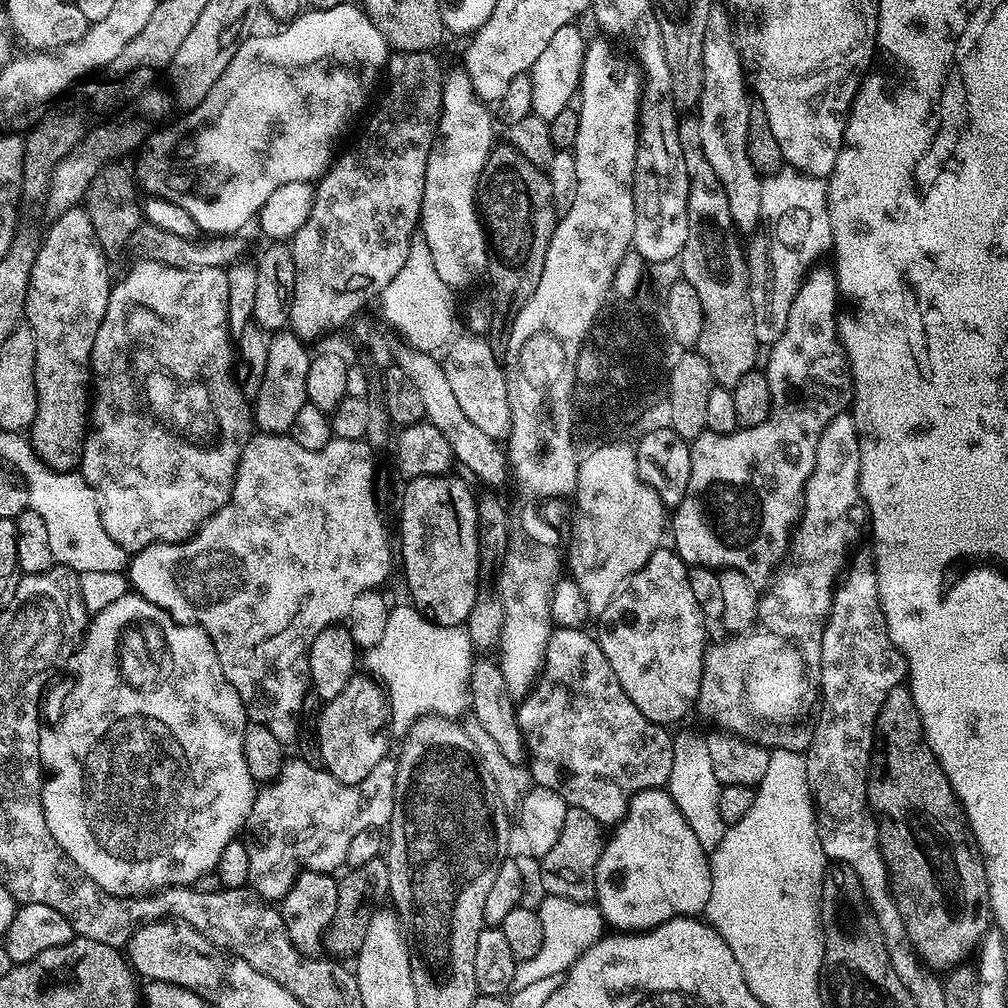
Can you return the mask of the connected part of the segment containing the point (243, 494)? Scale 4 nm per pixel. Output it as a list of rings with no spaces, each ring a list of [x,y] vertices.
[[[260,432],[248,437],[246,446],[240,455],[240,465],[236,467],[236,481],[232,487],[232,496],[210,517],[189,540],[179,544],[151,544],[135,553],[126,568],[127,583],[135,595],[146,598],[151,604],[157,604],[168,613],[177,624],[195,624],[210,638],[222,666],[222,674],[238,690],[248,711],[248,719],[254,724],[264,724],[274,738],[286,746],[297,739],[296,715],[304,704],[304,695],[309,695],[308,647],[312,640],[322,634],[324,628],[332,624],[347,621],[350,605],[354,598],[363,592],[371,592],[381,587],[380,583],[392,572],[394,564],[394,544],[388,541],[388,528],[384,525],[384,516],[380,513],[380,504],[376,501],[376,460],[372,457],[373,445],[364,440],[331,439],[318,450],[303,449],[288,434],[272,436],[269,432]]]

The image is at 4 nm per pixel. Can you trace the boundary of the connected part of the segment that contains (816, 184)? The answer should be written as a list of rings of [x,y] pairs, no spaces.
[[[787,166],[772,176],[763,177],[762,210],[755,233],[756,241],[748,252],[748,297],[754,314],[757,345],[770,346],[782,338],[790,306],[806,273],[824,251],[833,247],[832,223],[828,213],[828,185],[821,177],[807,176]]]

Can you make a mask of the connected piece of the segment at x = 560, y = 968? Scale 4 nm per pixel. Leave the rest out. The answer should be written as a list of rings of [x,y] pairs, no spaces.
[[[545,895],[544,905],[539,905],[538,911],[542,922],[542,950],[534,954],[534,958],[519,961],[514,970],[511,991],[522,990],[524,986],[533,985],[542,978],[551,975],[565,974],[572,967],[579,956],[586,951],[591,944],[597,944],[606,932],[606,921],[595,903],[579,904],[566,898]]]

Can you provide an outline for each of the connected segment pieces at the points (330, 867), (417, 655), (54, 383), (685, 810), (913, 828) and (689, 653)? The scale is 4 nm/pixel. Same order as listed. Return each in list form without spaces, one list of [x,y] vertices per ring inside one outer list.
[[[296,758],[285,763],[275,780],[265,783],[257,791],[256,801],[248,816],[246,843],[250,854],[250,874],[248,884],[269,902],[279,902],[290,890],[302,870],[335,873],[335,868],[343,869],[346,864],[346,850],[354,834],[367,828],[383,829],[390,822],[394,810],[394,786],[396,785],[396,761],[386,758],[362,778],[357,784],[338,782],[323,767],[306,764]]]
[[[411,603],[393,605],[388,611],[384,637],[378,642],[378,646],[365,651],[366,658],[364,660],[363,657],[362,660],[363,665],[364,662],[366,664],[365,671],[385,690],[389,708],[389,729],[392,728],[400,738],[408,733],[417,719],[424,716],[440,716],[456,720],[464,712],[466,714],[471,703],[468,688],[474,663],[472,655],[474,649],[465,623],[446,627],[421,616]]]
[[[75,206],[55,217],[56,221],[43,233],[38,258],[30,274],[23,319],[36,339],[36,393],[38,410],[30,429],[30,439],[37,454],[56,472],[79,469],[84,453],[84,437],[90,427],[90,385],[92,379],[92,351],[98,326],[106,314],[113,281],[108,280],[109,261],[98,246],[94,222],[90,222],[87,207]]]
[[[676,732],[672,738],[674,746],[674,766],[670,770],[670,778],[666,790],[678,806],[682,818],[686,818],[686,826],[694,830],[694,838],[706,850],[714,849],[722,842],[726,825],[722,822],[722,814],[718,814],[718,798],[722,785],[714,778],[714,765],[710,763],[710,750],[706,750],[706,739],[696,732]]]
[[[903,683],[898,684],[889,691],[885,702],[882,704],[881,712],[877,716],[875,728],[875,755],[872,757],[870,771],[868,773],[868,802],[878,817],[880,826],[880,849],[884,854],[884,861],[888,866],[888,876],[892,881],[892,890],[896,898],[896,904],[903,914],[904,927],[908,930],[908,936],[917,955],[934,970],[951,970],[957,964],[965,963],[970,952],[975,953],[978,945],[988,933],[990,927],[990,905],[988,903],[988,875],[984,865],[984,855],[980,853],[978,842],[974,838],[972,828],[968,825],[968,815],[964,812],[964,807],[960,805],[960,799],[954,794],[934,750],[928,745],[928,739],[924,736],[922,718],[918,714],[918,706],[914,706],[912,692]]]
[[[671,547],[657,548],[656,553],[616,593],[610,606],[599,613],[600,629],[594,632],[602,646],[602,654],[606,654],[606,662],[610,662],[610,670],[614,670],[618,682],[622,682],[622,690],[626,690],[630,702],[634,702],[634,706],[638,706],[638,710],[642,710],[650,722],[665,726],[673,726],[692,707],[697,707],[704,673],[706,621],[702,610],[698,610],[694,593],[690,591],[688,570],[689,565]]]

